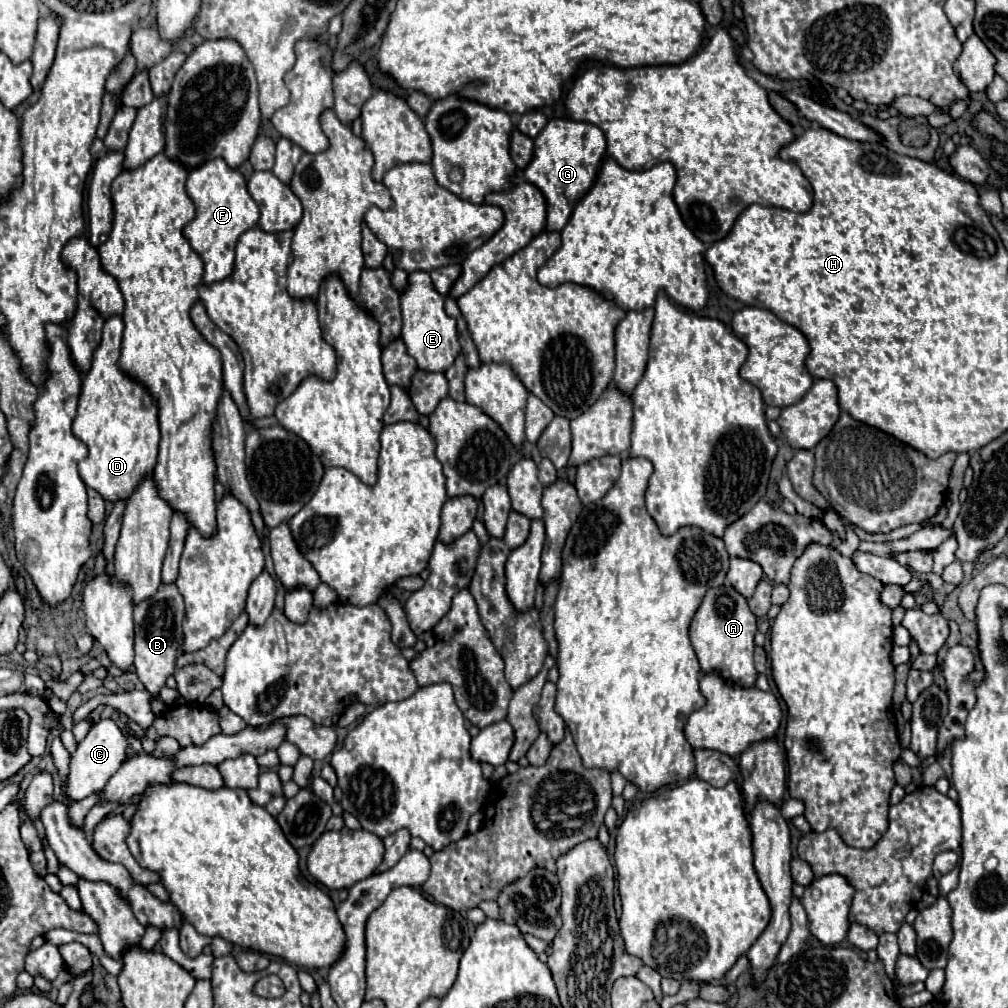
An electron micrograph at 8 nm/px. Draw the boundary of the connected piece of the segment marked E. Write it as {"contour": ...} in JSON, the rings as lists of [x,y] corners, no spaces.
{"contour":[[[424,270],[408,276],[408,286],[402,294],[402,320],[402,340],[408,354],[418,362],[418,368],[428,372],[444,372],[460,352],[456,320],[444,312],[444,298],[434,290],[430,274]]]}

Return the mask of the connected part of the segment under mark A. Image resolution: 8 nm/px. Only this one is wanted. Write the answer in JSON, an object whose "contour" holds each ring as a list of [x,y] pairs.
{"contour":[[[728,582],[706,592],[690,624],[690,642],[696,650],[702,672],[718,668],[722,670],[722,676],[726,676],[726,680],[734,680],[742,686],[754,686],[758,676],[754,668],[754,634],[756,616],[750,612],[748,600]]]}

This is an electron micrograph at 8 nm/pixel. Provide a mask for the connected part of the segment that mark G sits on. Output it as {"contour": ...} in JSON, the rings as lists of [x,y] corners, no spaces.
{"contour":[[[554,118],[534,138],[532,162],[524,168],[524,178],[540,188],[546,198],[546,230],[562,230],[578,196],[594,184],[598,172],[598,160],[606,156],[606,138],[602,130],[590,122],[578,122],[572,118]]]}

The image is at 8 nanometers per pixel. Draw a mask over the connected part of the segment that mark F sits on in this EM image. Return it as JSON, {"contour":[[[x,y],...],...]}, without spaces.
{"contour":[[[214,158],[204,162],[202,166],[190,170],[186,192],[196,206],[196,218],[184,228],[184,236],[190,240],[190,246],[204,260],[204,282],[210,284],[214,280],[224,280],[232,272],[234,264],[234,248],[246,230],[254,228],[260,218],[258,204],[248,194],[246,178],[230,168],[222,158]]]}

